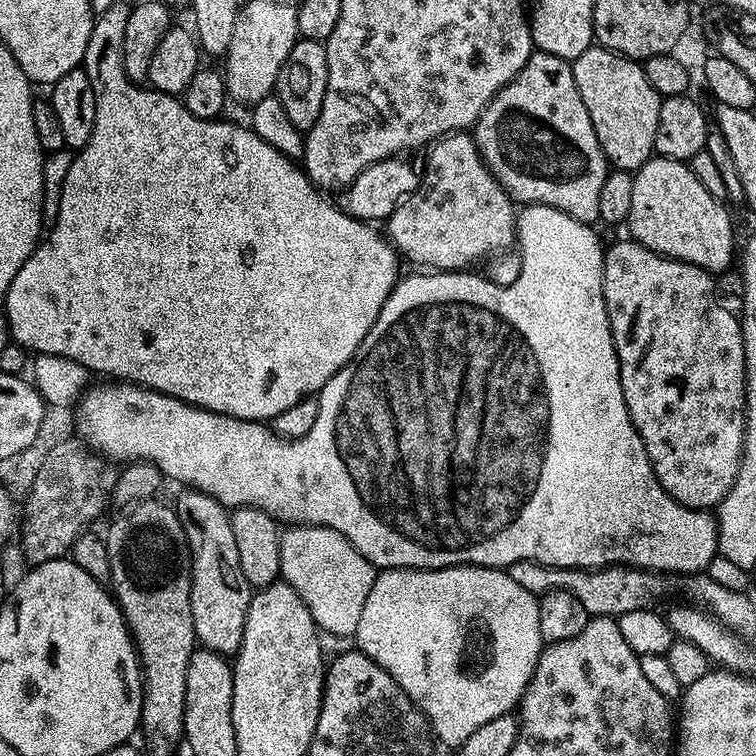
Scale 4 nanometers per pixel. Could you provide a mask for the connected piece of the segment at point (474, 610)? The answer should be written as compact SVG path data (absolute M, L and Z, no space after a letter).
M459 564L453 568L389 568L381 571L376 577L374 586L370 586L370 595L366 597L366 606L362 606L362 618L358 618L358 630L354 637L355 647L364 652L398 686L416 703L417 708L424 713L425 720L430 725L430 732L437 741L440 740L446 747L458 750L474 734L474 730L486 726L486 722L494 722L494 718L509 715L519 705L524 696L526 686L538 666L538 658L546 647L542 638L542 629L538 626L538 610L540 602L537 596L530 594L503 568L483 568L477 564Z

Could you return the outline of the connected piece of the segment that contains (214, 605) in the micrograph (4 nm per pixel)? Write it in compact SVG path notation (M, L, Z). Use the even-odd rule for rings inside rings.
M196 488L181 492L184 493L174 500L174 507L186 530L192 551L190 610L194 618L196 639L207 651L219 652L228 658L240 651L246 614L254 589L250 582L246 582L246 574L242 574L242 561L238 559L238 546L234 543L229 509L210 498L210 494Z

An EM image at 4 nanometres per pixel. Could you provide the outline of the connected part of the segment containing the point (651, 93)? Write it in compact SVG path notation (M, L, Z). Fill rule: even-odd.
M593 46L571 61L574 74L574 86L578 86L578 94L582 94L582 102L586 106L586 114L590 114L590 122L594 122L594 134L598 134L598 142L602 146L604 156L613 169L635 173L647 160L652 159L656 147L654 134L658 130L658 110L662 97L650 86L644 73L641 61L631 60L629 56L621 56L609 48Z

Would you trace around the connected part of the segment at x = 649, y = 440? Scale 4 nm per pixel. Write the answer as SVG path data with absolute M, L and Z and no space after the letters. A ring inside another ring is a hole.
M631 238L620 240L617 244L607 245L604 254L602 290L606 302L606 314L612 331L612 341L620 363L620 381L622 382L622 394L626 398L626 410L646 446L646 454L650 458L658 482L678 503L685 504L687 508L701 510L715 509L724 501L730 486L734 486L734 482L738 478L740 459L744 453L744 339L737 313L732 313L716 297L716 284L712 280L715 279L703 268L681 260L671 260L668 256L660 256L657 252L651 252L646 246L637 244Z

